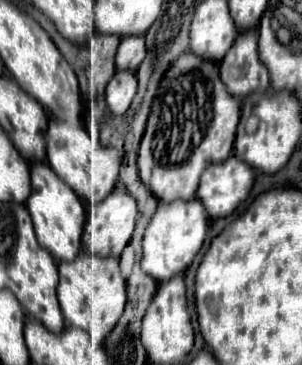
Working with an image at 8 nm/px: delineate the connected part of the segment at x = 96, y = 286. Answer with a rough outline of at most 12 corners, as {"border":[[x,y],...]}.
{"border":[[114,257],[58,263],[64,329],[106,337],[126,303]]}

